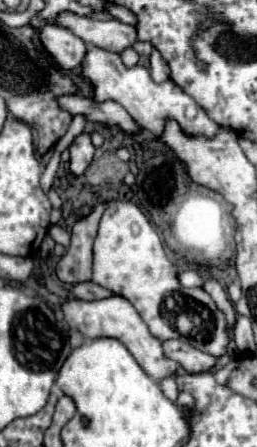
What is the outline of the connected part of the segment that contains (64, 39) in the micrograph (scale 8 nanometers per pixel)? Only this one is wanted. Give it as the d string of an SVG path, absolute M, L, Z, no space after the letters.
M47 24L41 30L41 42L47 52L57 60L57 64L65 70L71 70L85 60L87 44L65 26Z

